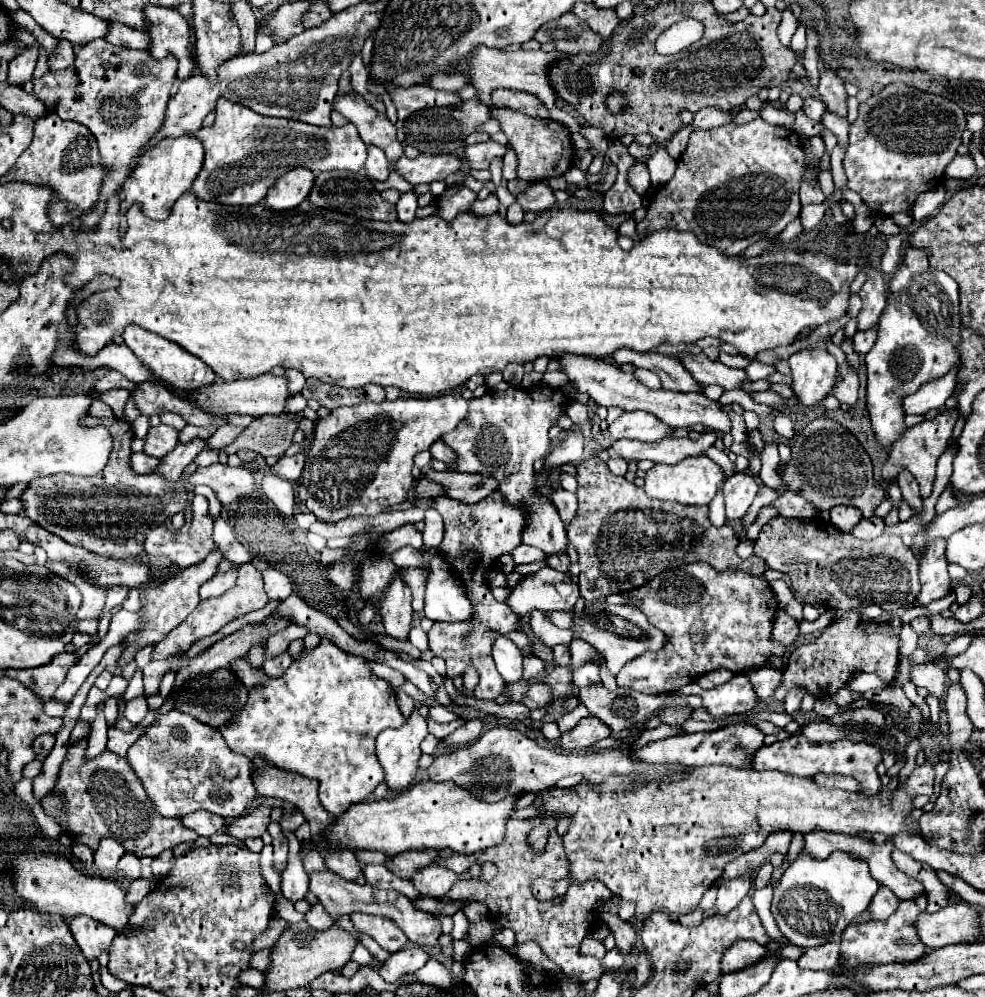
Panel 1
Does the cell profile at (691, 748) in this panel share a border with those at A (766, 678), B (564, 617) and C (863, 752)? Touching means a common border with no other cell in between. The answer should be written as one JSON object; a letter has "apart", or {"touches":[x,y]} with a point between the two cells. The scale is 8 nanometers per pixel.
{"A":"apart","B":"apart","C":{"touches":[754,755]}}

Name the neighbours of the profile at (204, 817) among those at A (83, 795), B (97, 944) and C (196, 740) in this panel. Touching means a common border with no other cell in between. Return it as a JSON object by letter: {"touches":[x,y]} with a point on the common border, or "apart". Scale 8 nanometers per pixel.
{"A":{"touches":[188,827]},"B":"apart","C":{"touches":[208,811]}}

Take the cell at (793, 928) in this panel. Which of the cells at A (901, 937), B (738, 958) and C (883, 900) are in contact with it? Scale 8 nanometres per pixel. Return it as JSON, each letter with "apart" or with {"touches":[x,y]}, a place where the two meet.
{"A":{"touches":[845,928]},"B":"apart","C":{"touches":[873,896]}}

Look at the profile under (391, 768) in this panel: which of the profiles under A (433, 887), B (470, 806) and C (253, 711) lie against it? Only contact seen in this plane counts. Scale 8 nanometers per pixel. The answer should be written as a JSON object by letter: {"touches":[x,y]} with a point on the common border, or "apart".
{"A":"apart","B":{"touches":[406,788]},"C":{"touches":[375,747]}}

